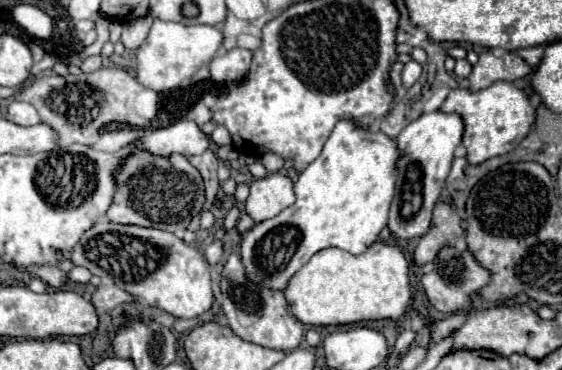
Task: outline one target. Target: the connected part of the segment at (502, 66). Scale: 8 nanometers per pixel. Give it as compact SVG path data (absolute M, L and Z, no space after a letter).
M490 50L480 54L478 64L472 68L470 90L488 88L496 80L518 80L532 72L526 60L522 60L516 52L506 52L506 56L494 56Z

